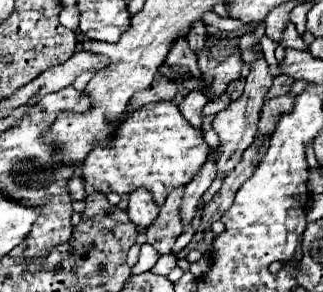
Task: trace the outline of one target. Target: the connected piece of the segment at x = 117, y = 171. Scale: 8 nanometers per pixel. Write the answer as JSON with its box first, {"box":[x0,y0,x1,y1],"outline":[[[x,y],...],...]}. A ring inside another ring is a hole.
{"box":[82,102,210,206],"outline":[[[150,102],[138,110],[134,110],[124,124],[118,128],[118,136],[114,136],[114,144],[110,146],[96,146],[88,152],[84,164],[82,164],[82,178],[86,184],[86,194],[92,192],[118,192],[118,194],[128,194],[132,188],[146,188],[154,202],[158,206],[164,204],[166,196],[176,190],[184,188],[206,164],[206,158],[210,154],[210,146],[204,142],[204,132],[196,126],[192,126],[180,112],[180,108],[174,102]]]}

